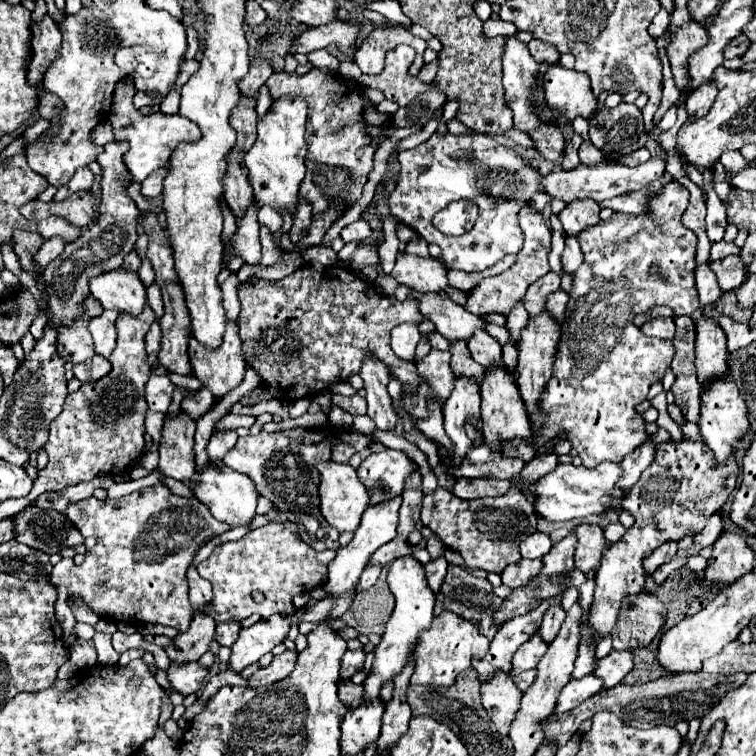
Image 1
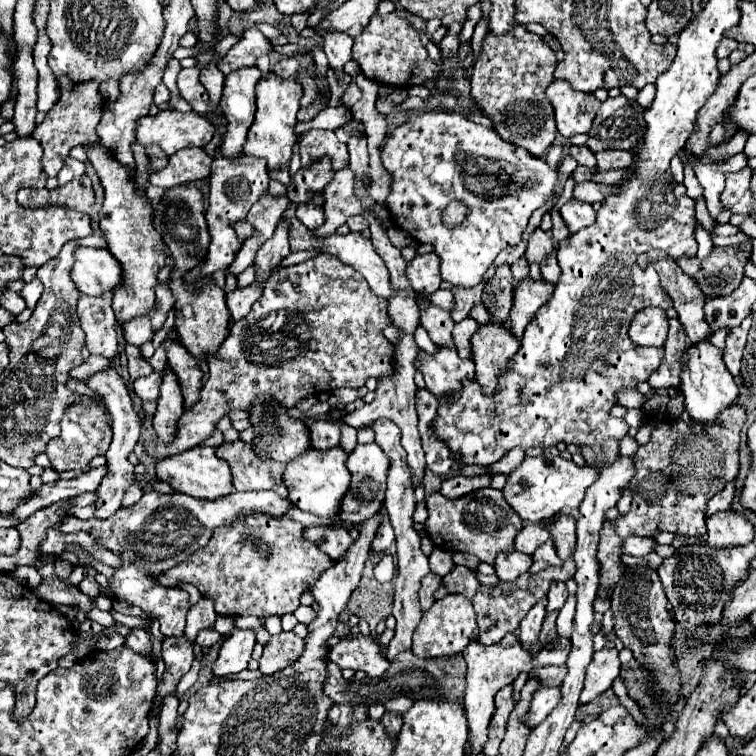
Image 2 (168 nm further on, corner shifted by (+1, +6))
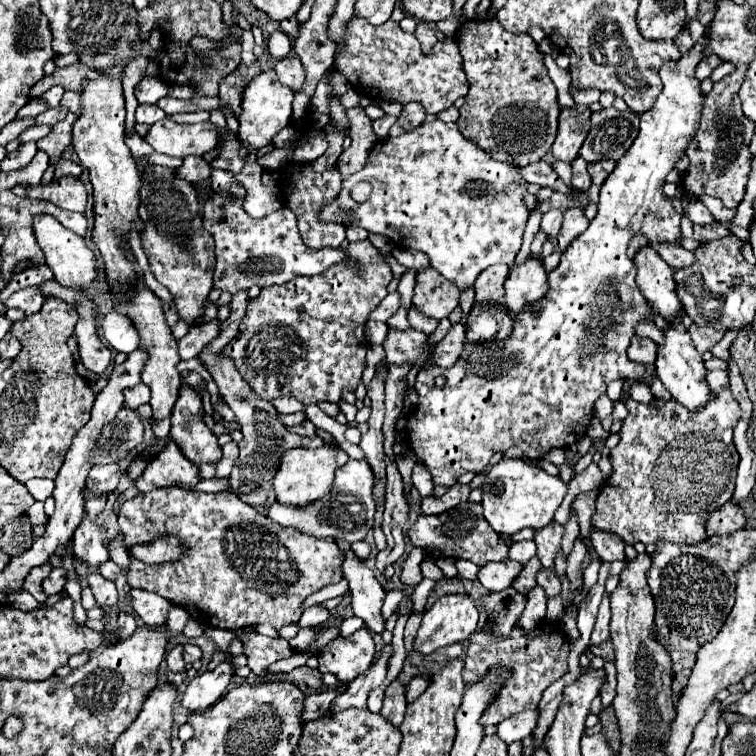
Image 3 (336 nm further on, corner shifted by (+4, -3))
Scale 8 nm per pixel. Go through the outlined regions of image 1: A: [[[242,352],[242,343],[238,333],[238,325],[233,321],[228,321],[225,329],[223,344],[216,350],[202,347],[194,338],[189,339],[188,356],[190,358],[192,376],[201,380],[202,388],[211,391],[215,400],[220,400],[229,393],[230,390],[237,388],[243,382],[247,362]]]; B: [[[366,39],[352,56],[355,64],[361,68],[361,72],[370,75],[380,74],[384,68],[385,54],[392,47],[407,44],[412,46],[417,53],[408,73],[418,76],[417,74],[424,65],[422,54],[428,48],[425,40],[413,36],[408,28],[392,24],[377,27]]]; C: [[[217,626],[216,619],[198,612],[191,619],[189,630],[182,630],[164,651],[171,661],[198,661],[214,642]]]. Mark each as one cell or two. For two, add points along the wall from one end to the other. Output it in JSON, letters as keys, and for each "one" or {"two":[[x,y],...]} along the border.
{"A":"one","B":"one","C":"one"}

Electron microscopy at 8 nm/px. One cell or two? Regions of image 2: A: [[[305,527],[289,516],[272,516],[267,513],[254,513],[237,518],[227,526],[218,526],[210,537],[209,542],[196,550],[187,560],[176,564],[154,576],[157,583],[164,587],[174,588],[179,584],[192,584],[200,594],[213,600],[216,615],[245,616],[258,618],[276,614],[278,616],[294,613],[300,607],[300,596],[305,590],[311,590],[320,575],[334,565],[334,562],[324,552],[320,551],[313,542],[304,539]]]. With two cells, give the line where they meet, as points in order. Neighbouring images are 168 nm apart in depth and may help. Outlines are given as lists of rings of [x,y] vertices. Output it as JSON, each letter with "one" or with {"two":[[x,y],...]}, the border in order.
{"A":"one"}

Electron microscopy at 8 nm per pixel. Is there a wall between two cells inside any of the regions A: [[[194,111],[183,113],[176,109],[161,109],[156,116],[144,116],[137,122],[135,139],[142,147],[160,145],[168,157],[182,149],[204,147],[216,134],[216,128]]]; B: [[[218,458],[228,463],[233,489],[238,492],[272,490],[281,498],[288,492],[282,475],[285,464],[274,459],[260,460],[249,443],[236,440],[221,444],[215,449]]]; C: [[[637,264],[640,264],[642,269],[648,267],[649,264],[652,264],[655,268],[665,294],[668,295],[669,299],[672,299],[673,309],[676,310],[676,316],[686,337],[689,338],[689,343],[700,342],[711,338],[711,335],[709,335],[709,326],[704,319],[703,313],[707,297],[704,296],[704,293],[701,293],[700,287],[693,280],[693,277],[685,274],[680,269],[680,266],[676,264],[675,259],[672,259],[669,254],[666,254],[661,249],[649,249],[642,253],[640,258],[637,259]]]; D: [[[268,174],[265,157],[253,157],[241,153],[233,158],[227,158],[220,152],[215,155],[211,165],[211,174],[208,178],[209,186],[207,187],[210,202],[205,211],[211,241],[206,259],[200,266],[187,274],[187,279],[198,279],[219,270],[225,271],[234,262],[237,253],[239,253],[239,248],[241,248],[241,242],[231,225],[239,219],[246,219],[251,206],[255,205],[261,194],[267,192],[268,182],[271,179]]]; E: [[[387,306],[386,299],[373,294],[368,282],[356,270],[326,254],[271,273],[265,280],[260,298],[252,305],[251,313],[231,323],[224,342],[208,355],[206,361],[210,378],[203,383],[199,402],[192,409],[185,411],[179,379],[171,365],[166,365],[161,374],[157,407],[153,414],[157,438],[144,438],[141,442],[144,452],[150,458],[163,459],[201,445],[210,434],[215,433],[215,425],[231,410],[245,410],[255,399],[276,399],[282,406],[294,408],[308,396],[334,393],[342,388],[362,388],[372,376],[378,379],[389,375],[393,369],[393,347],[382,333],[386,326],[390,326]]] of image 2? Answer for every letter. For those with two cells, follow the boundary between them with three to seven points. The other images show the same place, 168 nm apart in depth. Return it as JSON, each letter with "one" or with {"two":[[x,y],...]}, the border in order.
{"A":"one","B":"one","C":"one","D":"one","E":{"two":[[184,410],[176,422],[176,435],[168,442],[157,438]]}}

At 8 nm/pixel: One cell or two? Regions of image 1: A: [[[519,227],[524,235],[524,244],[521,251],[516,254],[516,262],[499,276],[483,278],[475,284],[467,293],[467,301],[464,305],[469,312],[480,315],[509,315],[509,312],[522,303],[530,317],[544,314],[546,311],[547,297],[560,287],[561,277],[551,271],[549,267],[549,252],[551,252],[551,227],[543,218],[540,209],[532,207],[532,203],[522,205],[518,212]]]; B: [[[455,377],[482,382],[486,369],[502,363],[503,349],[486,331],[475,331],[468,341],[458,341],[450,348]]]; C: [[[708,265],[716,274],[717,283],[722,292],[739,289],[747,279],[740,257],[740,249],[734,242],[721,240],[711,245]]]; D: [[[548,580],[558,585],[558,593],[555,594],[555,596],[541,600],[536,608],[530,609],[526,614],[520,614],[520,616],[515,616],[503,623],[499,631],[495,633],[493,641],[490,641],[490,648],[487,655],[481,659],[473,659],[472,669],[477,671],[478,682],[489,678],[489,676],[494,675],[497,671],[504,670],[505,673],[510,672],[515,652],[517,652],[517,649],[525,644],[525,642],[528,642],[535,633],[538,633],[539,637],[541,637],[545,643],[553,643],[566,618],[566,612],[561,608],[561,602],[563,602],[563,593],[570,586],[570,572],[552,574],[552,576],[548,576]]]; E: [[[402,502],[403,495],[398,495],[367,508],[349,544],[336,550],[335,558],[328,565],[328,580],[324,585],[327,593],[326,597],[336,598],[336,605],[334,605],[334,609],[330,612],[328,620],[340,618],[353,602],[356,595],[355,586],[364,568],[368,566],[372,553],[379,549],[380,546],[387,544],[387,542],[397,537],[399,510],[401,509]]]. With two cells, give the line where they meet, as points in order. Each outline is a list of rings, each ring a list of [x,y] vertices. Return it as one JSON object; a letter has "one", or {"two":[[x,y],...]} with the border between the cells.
{"A":{"two":[[551,271],[539,277],[526,290],[522,302]]},"B":{"two":[[466,341],[470,355],[486,368]]},"C":{"two":[[739,255],[727,254],[710,261]]},"D":{"two":[[560,605],[556,604],[547,610],[542,617],[538,632]]},"E":"one"}

